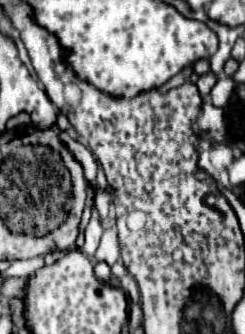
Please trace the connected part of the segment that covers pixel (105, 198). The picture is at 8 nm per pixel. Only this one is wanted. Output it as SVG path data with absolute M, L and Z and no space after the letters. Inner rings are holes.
M98 189L98 195L96 195L96 211L98 211L98 215L102 219L108 213L108 203L110 203L110 193L104 191L104 189Z

